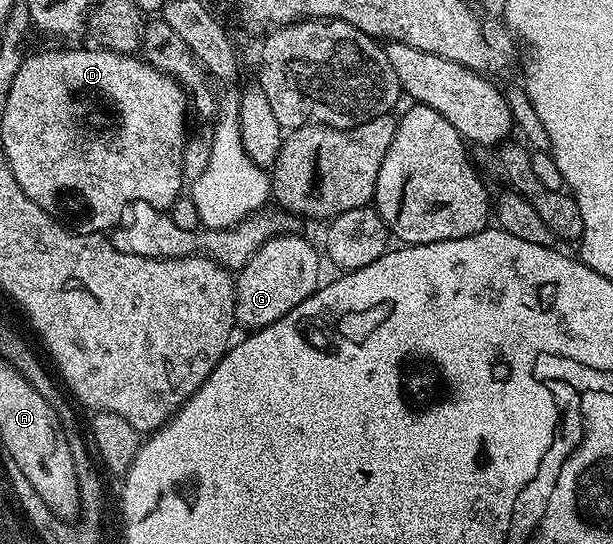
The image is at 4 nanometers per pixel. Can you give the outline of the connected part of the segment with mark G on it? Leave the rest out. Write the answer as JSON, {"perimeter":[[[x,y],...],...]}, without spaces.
{"perimeter":[[[275,233],[256,250],[255,256],[234,277],[234,323],[240,329],[247,328],[251,332],[261,330],[287,316],[291,308],[299,308],[299,304],[303,304],[303,300],[307,300],[319,288],[322,281],[320,261],[318,247],[316,250],[307,239],[297,234]]]}

